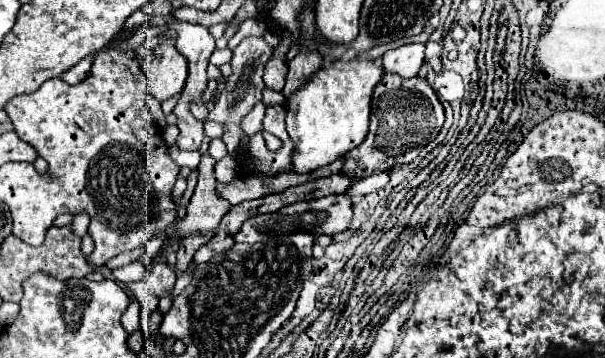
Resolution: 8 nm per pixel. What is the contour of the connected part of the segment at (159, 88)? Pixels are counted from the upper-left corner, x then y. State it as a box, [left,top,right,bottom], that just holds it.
[144,37,188,103]

